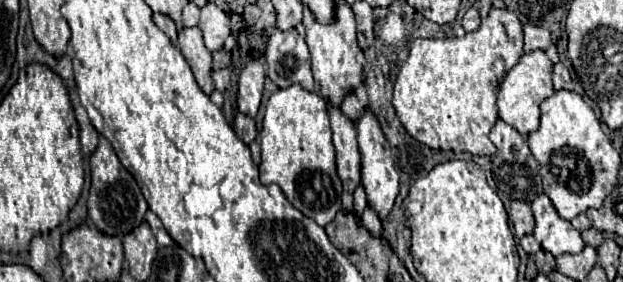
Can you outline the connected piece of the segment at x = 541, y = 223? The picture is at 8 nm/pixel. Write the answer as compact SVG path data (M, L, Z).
M539 195L533 201L533 215L533 235L545 251L549 251L553 257L561 257L565 253L581 253L581 249L585 247L581 233L569 221L557 215L547 195Z

